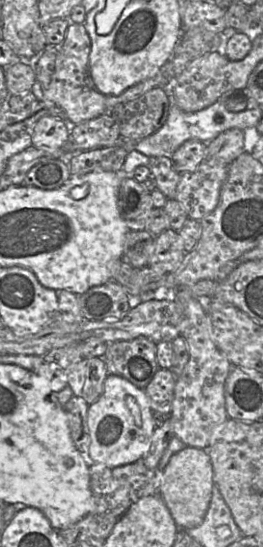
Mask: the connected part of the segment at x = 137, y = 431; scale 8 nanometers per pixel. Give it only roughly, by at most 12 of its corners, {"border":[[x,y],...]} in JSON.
{"border":[[108,374],[88,407],[90,460],[142,460],[156,418],[144,389]]}

